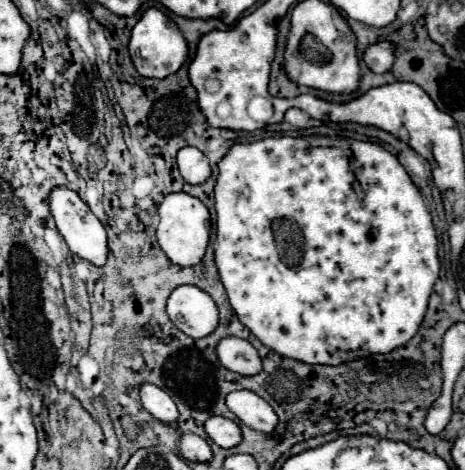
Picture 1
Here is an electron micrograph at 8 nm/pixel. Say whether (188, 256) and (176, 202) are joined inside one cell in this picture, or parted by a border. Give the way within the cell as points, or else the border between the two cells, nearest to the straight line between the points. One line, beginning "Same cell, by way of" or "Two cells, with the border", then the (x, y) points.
Same cell, by way of (178, 229)

